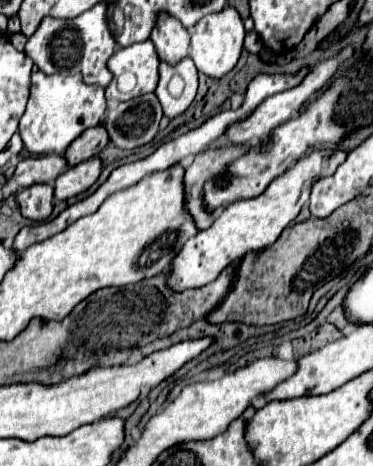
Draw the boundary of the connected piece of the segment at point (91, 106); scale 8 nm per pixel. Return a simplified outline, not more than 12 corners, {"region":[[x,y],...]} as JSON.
{"region":[[33,72],[19,134],[63,154],[105,114],[103,88]]}

